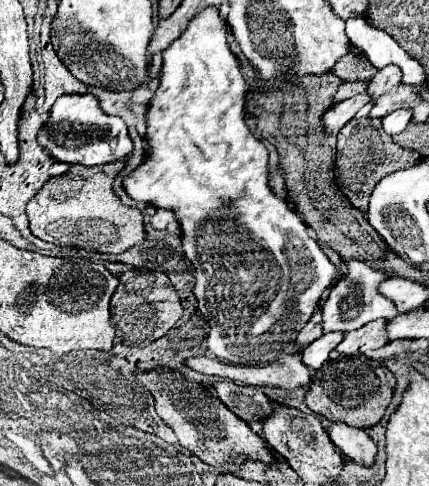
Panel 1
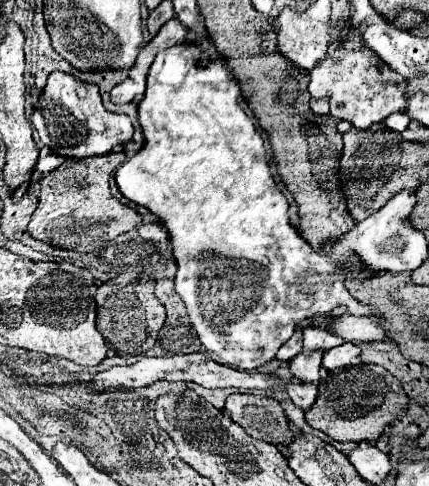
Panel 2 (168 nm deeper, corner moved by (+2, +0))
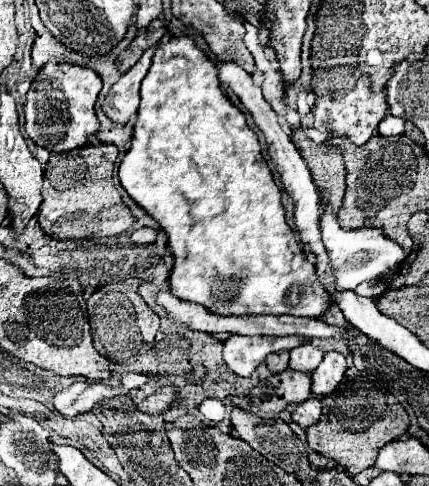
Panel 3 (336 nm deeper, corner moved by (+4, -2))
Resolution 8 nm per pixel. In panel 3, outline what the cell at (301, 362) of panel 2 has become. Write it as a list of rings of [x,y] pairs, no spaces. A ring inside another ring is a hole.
[[[291,368],[269,376],[261,386],[249,394],[263,412],[275,416],[295,402],[303,402],[311,396],[311,376],[307,372],[295,372]]]

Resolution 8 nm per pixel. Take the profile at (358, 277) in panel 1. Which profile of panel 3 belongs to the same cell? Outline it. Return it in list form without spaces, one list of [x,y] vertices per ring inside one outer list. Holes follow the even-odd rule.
[[[303,342],[299,348],[291,350],[291,360],[289,366],[293,370],[301,370],[301,372],[313,372],[319,362],[323,360],[323,350],[317,348],[311,342]]]

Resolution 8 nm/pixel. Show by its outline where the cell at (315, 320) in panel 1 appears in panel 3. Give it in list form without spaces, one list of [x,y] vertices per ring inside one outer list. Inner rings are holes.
[[[273,352],[273,354],[269,354],[267,356],[267,360],[265,360],[265,364],[267,364],[267,368],[271,370],[271,372],[283,372],[287,366],[289,366],[289,352]]]

